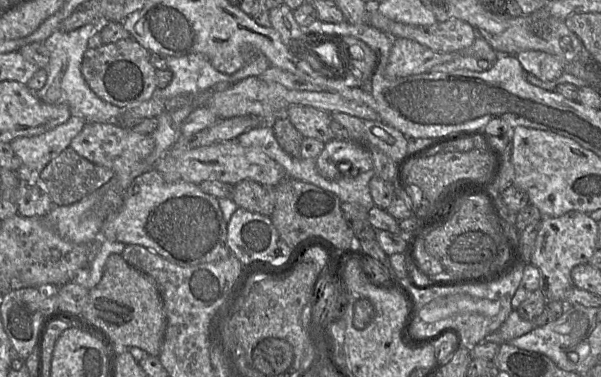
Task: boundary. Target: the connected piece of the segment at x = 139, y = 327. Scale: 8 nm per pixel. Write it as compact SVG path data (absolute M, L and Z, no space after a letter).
M121 254L108 257L100 282L89 290L87 302L78 313L103 329L120 349L139 347L149 355L159 355L166 328L162 296L154 281L128 264Z

